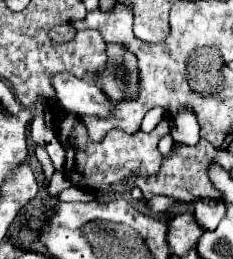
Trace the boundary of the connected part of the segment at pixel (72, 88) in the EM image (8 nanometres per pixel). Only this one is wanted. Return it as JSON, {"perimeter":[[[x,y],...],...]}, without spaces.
{"perimeter":[[[55,74],[51,82],[57,104],[67,112],[73,112],[77,116],[93,114],[107,118],[115,108],[115,104],[105,98],[95,82],[85,82],[81,78],[75,78],[73,74]]]}

